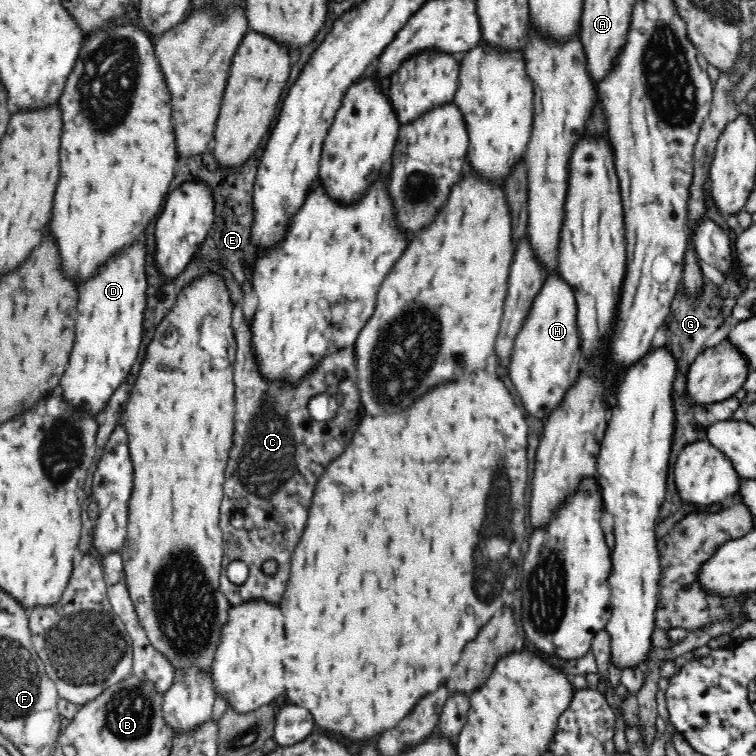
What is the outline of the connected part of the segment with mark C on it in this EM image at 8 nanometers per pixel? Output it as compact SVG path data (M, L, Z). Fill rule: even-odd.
M244 315L236 328L236 360L234 360L234 382L236 382L236 418L234 418L234 444L229 450L226 476L223 484L223 497L220 503L219 529L223 536L222 576L220 576L220 589L232 604L240 604L246 599L270 600L278 602L284 594L288 572L294 548L302 536L306 526L306 508L310 506L314 486L324 466L338 456L346 444L350 442L350 436L354 434L354 428L358 428L360 420L360 389L358 389L358 368L356 362L355 345L346 345L337 351L324 355L312 370L308 370L298 382L284 381L282 377L268 379L262 376L256 352L252 345L252 320ZM336 369L344 369L347 378L341 381L334 377ZM337 386L338 392L343 394L344 400L338 411L328 420L316 420L311 416L308 402L318 394L330 394L330 388ZM231 560L242 560L248 565L249 575L242 585L236 585L228 581L225 566ZM273 560L276 562L276 571L272 574L264 571L264 564Z

